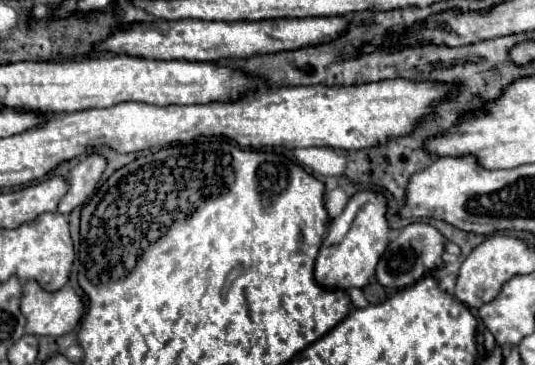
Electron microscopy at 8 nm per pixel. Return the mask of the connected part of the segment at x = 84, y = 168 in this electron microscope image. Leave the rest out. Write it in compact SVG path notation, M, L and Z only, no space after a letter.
M97 152L89 154L85 160L81 160L69 172L69 192L61 198L61 204L57 210L61 214L69 214L73 208L83 206L89 200L89 196L95 192L95 184L99 182L105 166L107 166L105 156L101 156Z

